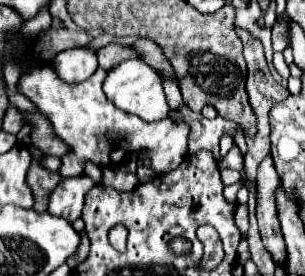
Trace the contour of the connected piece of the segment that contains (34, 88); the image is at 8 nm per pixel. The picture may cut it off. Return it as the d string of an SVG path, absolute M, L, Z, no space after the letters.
M41 65L21 75L17 83L19 93L23 93L39 109L39 113L49 119L55 135L69 147L69 151L61 157L61 179L85 175L85 163L95 163L103 169L109 163L116 165L123 162L131 153L137 153L141 159L149 159L155 173L169 173L177 169L187 155L189 125L185 121L175 123L171 117L147 123L135 115L119 111L103 95L105 77L107 71L99 69L91 79L73 85L63 81L51 65Z

